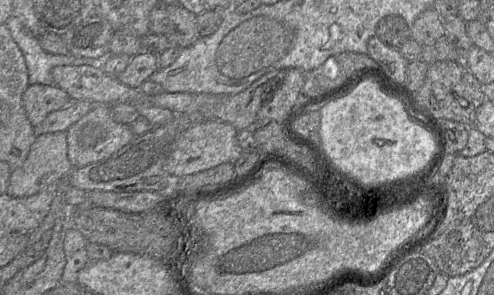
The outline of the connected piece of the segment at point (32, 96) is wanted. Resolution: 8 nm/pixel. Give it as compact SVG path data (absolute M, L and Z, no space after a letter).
M29 85L22 95L22 105L33 127L49 113L64 108L71 101L70 96L56 85Z

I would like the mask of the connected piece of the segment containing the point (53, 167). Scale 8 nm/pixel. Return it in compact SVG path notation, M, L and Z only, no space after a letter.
M66 132L46 133L36 136L23 164L13 168L6 193L12 197L29 197L49 185L54 185L73 170L67 154Z

